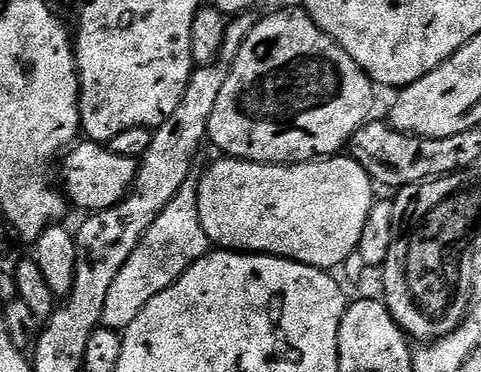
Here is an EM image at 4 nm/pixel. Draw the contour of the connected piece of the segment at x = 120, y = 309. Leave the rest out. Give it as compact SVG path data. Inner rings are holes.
M187 182L160 210L127 261L120 266L116 278L112 278L112 286L108 286L108 296L104 302L102 324L115 330L127 328L156 294L175 284L211 248L198 209L198 184Z

